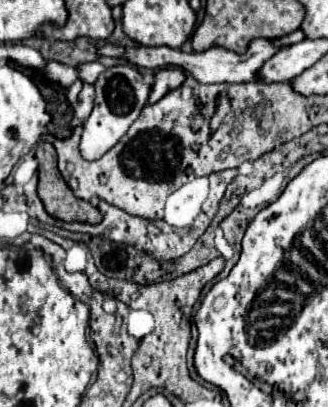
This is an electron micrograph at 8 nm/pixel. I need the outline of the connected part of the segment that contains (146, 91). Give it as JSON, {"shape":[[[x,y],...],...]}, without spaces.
{"shape":[[[128,63],[106,69],[98,77],[94,87],[96,87],[96,105],[84,123],[84,133],[80,141],[80,153],[88,161],[100,159],[106,151],[110,151],[118,143],[118,139],[128,131],[128,127],[138,119],[150,95],[150,87],[142,81],[142,75],[136,71],[136,67]]]}

